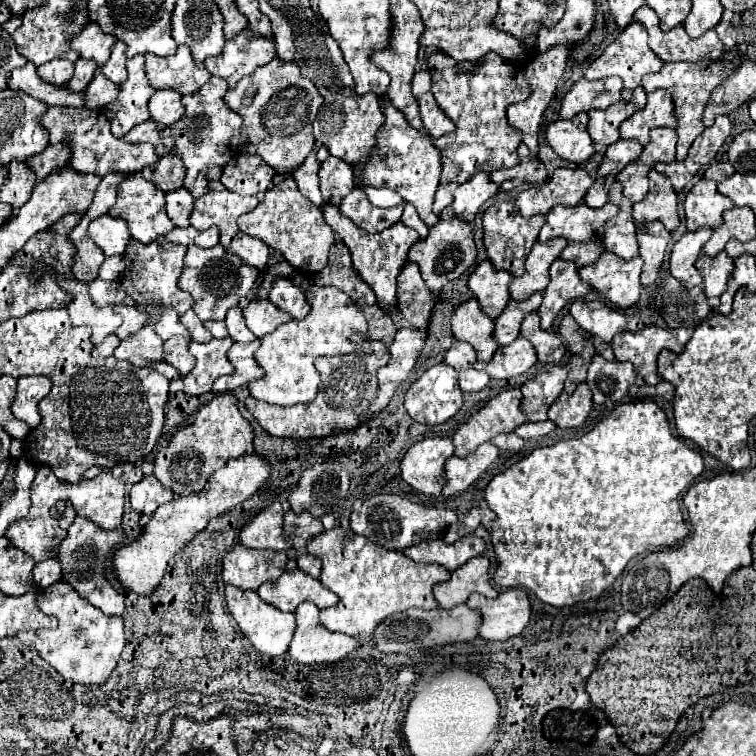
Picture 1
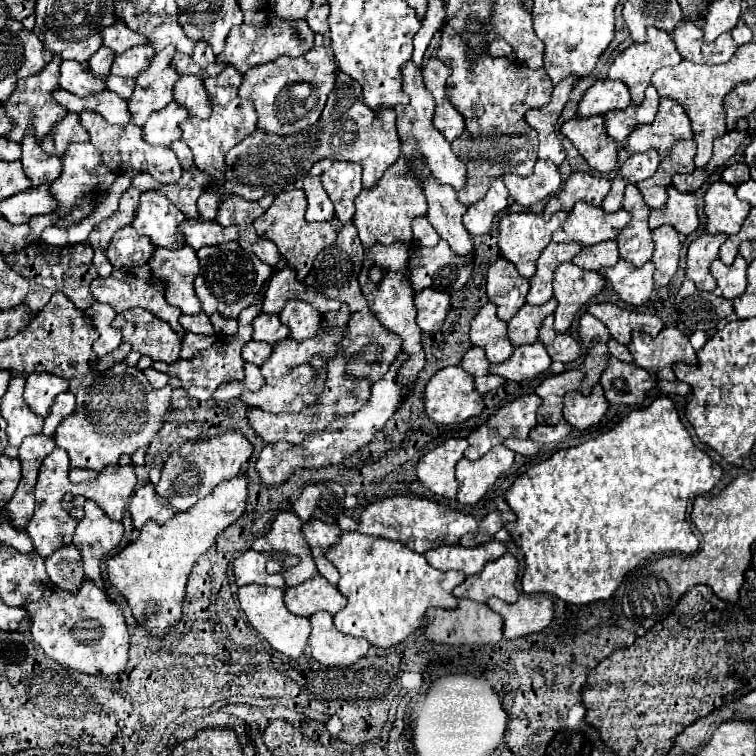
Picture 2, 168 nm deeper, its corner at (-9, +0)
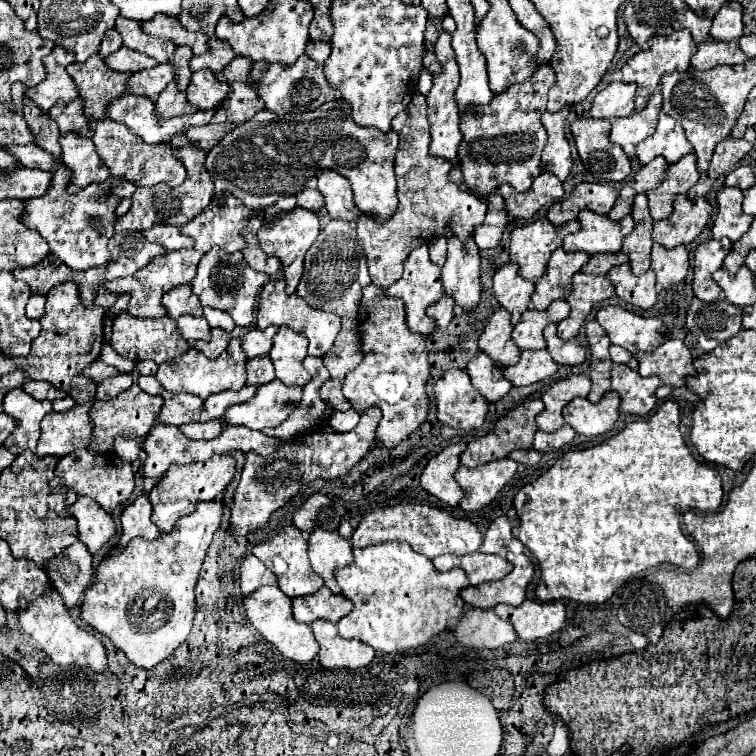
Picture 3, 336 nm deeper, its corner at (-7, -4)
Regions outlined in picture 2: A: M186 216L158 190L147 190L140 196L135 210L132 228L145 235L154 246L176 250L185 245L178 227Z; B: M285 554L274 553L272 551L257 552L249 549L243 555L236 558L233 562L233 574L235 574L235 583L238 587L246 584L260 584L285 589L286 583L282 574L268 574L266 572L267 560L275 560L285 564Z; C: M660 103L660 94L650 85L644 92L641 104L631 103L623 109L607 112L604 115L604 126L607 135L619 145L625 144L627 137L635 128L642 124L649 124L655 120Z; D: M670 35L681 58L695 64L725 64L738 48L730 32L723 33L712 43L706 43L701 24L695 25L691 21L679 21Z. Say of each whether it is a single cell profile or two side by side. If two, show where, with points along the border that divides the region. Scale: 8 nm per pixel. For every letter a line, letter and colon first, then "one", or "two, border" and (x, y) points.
A: one
B: one
C: one
D: one

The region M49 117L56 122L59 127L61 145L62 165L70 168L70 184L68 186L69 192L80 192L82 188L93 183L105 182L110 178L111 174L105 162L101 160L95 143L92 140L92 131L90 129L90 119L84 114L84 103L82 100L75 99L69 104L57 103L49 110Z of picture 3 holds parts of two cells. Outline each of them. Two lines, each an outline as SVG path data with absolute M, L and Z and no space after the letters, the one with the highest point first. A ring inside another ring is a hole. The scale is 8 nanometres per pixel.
M75 99L69 104L57 103L50 108L49 117L58 125L60 136L77 132L78 135L92 137L91 120L85 116L84 103L80 99Z
M69 132L60 136L62 165L70 168L69 192L80 192L93 183L105 182L111 174L105 162L101 160L92 137Z

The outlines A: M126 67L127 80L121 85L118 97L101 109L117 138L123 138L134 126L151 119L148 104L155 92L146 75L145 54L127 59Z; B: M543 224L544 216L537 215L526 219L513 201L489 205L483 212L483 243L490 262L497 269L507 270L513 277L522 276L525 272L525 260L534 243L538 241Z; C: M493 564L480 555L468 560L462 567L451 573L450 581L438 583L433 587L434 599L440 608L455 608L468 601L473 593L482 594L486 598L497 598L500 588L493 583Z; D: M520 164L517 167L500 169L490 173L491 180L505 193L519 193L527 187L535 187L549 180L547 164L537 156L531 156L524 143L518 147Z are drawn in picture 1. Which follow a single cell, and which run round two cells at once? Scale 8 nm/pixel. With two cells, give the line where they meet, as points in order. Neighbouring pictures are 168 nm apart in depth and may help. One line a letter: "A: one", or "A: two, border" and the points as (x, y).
A: one
B: one
C: one
D: one

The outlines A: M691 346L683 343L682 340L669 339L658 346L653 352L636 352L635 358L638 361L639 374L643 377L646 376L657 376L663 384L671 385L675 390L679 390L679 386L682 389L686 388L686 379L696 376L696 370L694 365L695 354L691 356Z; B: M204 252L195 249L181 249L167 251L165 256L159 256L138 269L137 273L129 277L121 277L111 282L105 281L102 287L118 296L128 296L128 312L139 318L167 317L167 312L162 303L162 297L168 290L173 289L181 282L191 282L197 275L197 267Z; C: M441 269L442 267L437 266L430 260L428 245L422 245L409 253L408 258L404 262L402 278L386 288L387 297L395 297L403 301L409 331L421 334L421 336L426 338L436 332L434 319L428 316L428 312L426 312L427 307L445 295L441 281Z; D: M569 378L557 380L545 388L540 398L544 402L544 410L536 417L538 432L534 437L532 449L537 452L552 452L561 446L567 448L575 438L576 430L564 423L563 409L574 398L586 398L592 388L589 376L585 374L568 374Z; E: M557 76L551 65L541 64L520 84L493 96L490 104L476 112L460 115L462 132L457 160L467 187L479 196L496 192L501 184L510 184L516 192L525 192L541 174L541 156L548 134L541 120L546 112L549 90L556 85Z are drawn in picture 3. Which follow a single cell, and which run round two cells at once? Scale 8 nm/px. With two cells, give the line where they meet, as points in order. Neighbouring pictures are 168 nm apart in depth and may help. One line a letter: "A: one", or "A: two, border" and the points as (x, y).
A: one
B: one
C: one
D: two, border (563, 422), (552, 431), (538, 430)
E: one

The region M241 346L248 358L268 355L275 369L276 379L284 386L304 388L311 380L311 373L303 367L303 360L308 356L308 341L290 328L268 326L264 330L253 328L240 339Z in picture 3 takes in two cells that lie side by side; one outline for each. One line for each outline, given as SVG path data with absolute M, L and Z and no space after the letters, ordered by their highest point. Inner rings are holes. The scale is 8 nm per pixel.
M268 326L264 330L253 328L240 339L241 346L248 358L268 355L273 345L273 336L279 331L278 326Z
M279 327L273 336L268 356L274 366L276 379L284 386L302 389L311 380L311 373L302 364L308 356L308 341L298 332Z

